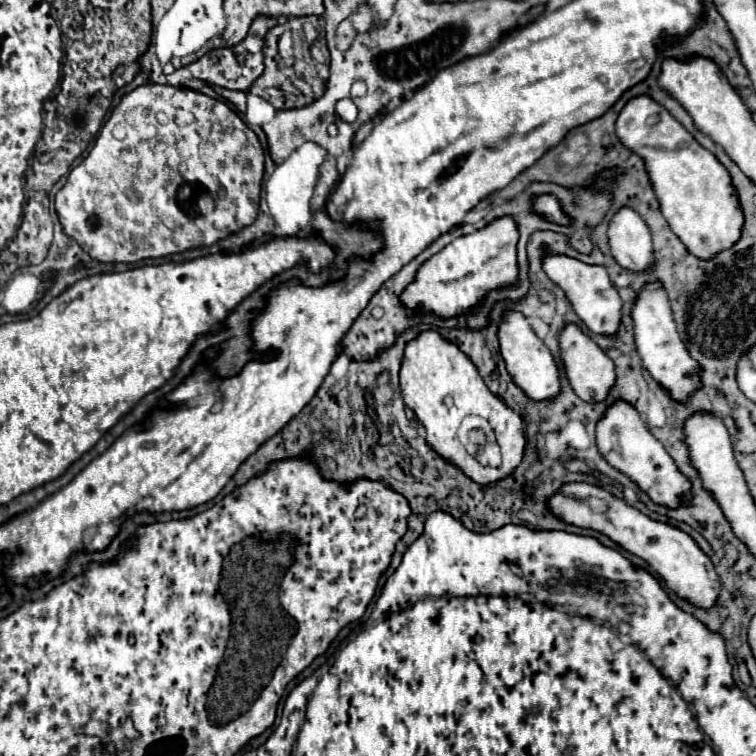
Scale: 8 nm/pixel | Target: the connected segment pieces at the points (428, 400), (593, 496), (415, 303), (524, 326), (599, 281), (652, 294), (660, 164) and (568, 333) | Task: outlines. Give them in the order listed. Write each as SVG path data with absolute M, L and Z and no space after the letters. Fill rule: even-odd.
M435 331L421 333L415 341L407 343L399 377L401 377L403 401L407 403L409 409L413 409L417 421L425 427L427 433L425 441L439 457L443 457L449 465L457 467L471 481L479 485L489 485L515 473L515 469L523 461L523 453L527 445L525 423L517 413L513 413L503 401L499 401L487 389L477 367L465 357L465 353L459 351L457 345L445 341ZM467 415L479 415L489 421L503 455L503 463L499 467L481 465L477 457L467 453L467 449L459 443L457 429Z
M565 483L553 497L549 497L547 509L563 523L599 531L625 551L645 559L653 571L665 579L667 587L673 589L679 597L699 607L711 607L715 603L717 591L721 589L719 575L715 573L711 559L681 529L653 521L635 507L627 505L623 499L617 499L609 491L589 483Z
M513 215L497 217L483 229L457 237L417 269L415 279L399 295L401 305L411 311L415 309L421 315L435 313L441 319L473 311L483 303L489 291L519 283L517 243L519 229Z
M509 311L503 317L503 325L499 327L499 345L501 345L501 355L507 363L507 371L513 377L515 385L523 389L523 393L533 399L533 401L549 401L555 399L561 391L561 381L559 381L559 369L555 365L555 359L551 351L545 347L545 343L533 333L529 327L529 321L517 313Z
M549 255L543 261L545 273L567 293L575 313L579 319L589 327L591 333L597 335L615 335L621 325L621 307L623 301L619 297L619 291L613 287L607 269L597 265L585 265L577 259L565 257L565 255Z
M659 283L645 285L639 297L633 303L633 329L635 329L635 345L639 351L639 357L643 361L643 367L651 373L651 377L669 393L669 397L677 403L687 403L689 397L703 387L701 381L701 365L689 355L685 343L681 341L671 305L667 301L665 291L661 289Z
M645 95L631 99L617 119L617 137L645 159L661 213L691 255L709 261L741 239L745 217L729 171L665 107Z
M567 325L565 329L561 329L559 345L561 345L561 359L565 363L565 375L573 387L575 395L581 397L583 401L589 401L589 403L605 401L607 395L611 393L611 387L617 381L615 363L577 325Z

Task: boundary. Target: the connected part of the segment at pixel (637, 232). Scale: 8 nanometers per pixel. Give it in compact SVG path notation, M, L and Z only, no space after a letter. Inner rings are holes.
M629 207L615 213L609 223L609 245L615 261L633 273L645 273L655 265L653 241L647 223Z

